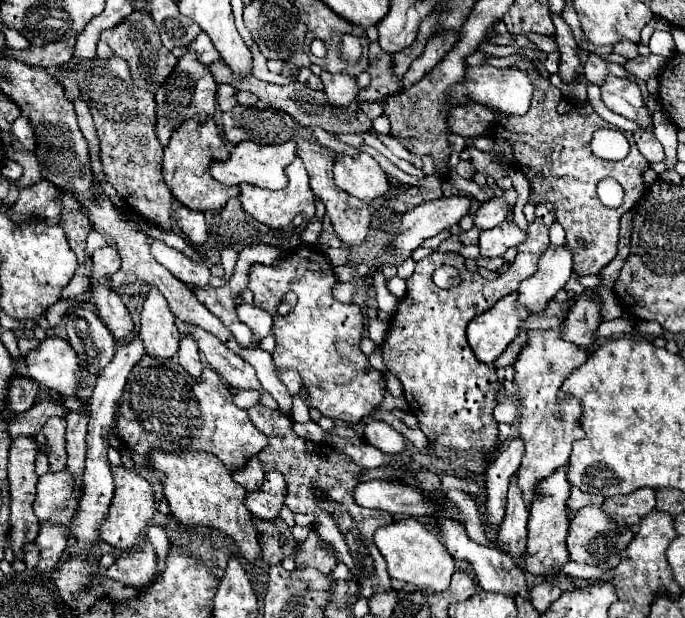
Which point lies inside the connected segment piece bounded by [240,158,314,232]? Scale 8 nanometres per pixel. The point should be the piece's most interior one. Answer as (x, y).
(288, 209)

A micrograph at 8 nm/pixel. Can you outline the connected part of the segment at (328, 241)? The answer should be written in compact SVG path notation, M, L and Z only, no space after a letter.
M324 222L324 232L322 232L322 236L320 236L320 242L326 245L326 247L340 248L340 246L344 246L342 240L334 234L330 222Z

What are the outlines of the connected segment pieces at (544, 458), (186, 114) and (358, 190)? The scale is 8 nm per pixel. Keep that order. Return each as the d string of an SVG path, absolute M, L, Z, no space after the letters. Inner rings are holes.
M564 326L556 328L556 330L534 330L528 332L528 344L524 346L524 350L520 352L514 368L516 368L516 376L514 382L518 386L518 400L520 400L520 440L524 442L526 454L522 458L522 464L516 472L516 480L518 480L518 488L522 492L522 498L526 502L526 508L532 506L532 500L536 498L536 486L540 480L548 478L554 470L562 468L568 464L570 458L570 450L572 450L572 442L580 440L584 436L580 424L578 424L578 416L580 416L580 402L576 398L566 398L566 400L558 400L558 392L562 382L566 380L566 376L570 376L570 372L578 366L582 366L588 358L586 350L566 342L566 340L558 340L560 332Z
M186 50L184 56L178 60L178 68L166 78L166 82L156 90L156 132L162 148L168 144L170 134L182 120L198 118L198 122L206 122L208 116L214 116L216 110L216 82L208 70L208 66L196 60L192 50Z
M342 154L334 162L334 182L350 196L364 202L380 198L388 192L386 172L370 154L360 154L358 158Z

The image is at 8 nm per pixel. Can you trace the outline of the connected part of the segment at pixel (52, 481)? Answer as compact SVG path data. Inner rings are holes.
M48 472L42 478L38 478L38 492L34 500L34 514L38 516L40 522L54 522L60 526L68 526L68 520L74 516L74 510L78 508L80 492L74 492L78 488L80 480L74 480L70 472Z

